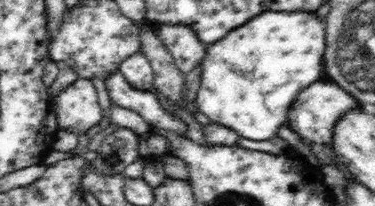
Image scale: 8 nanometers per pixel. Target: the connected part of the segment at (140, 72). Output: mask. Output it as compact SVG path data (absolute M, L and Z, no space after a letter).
M133 51L120 64L124 79L137 90L149 91L154 85L154 72L145 51Z

